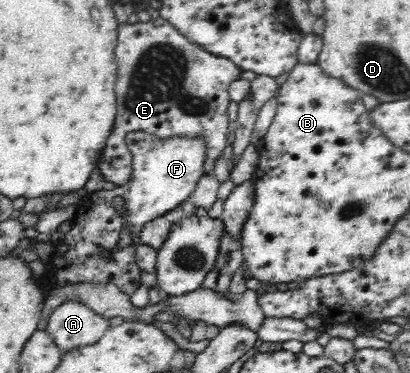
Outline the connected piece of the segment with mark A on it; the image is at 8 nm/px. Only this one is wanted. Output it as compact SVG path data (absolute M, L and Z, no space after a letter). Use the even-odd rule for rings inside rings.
M66 302L51 314L46 328L65 354L75 346L95 342L103 336L109 325L109 318L97 314L88 306Z

